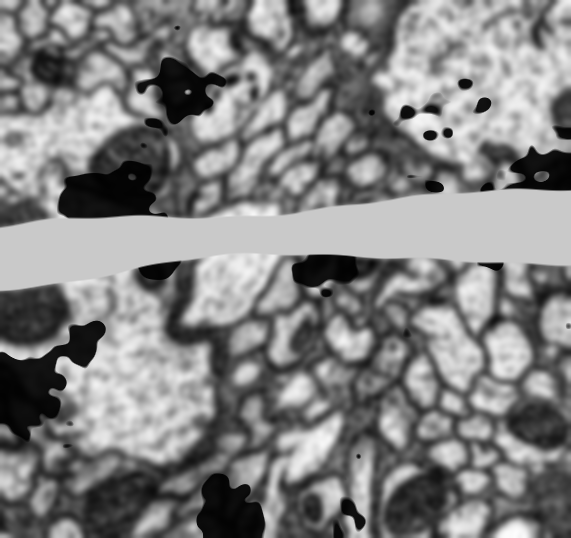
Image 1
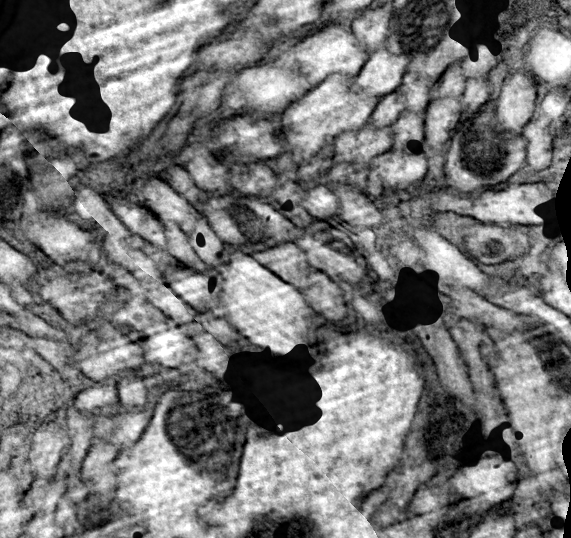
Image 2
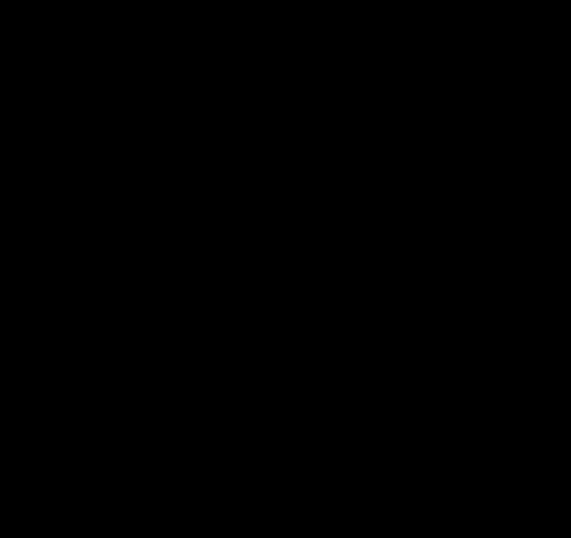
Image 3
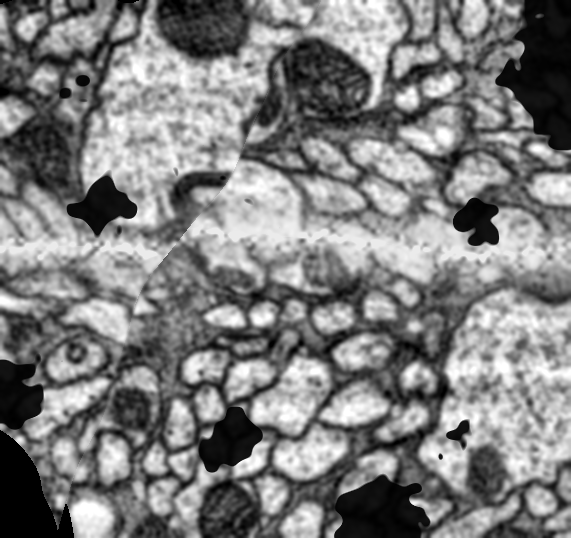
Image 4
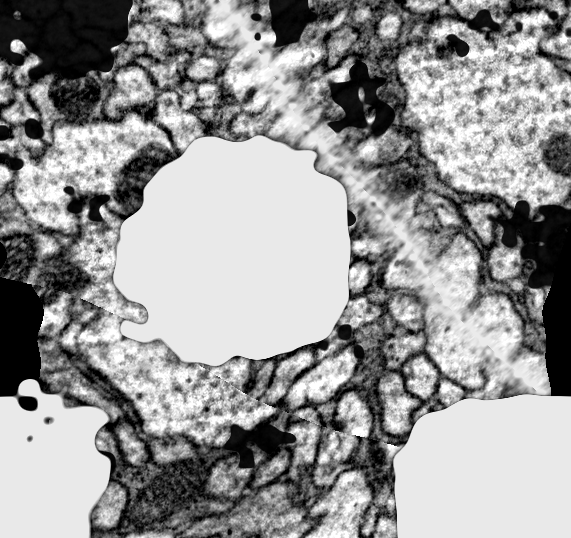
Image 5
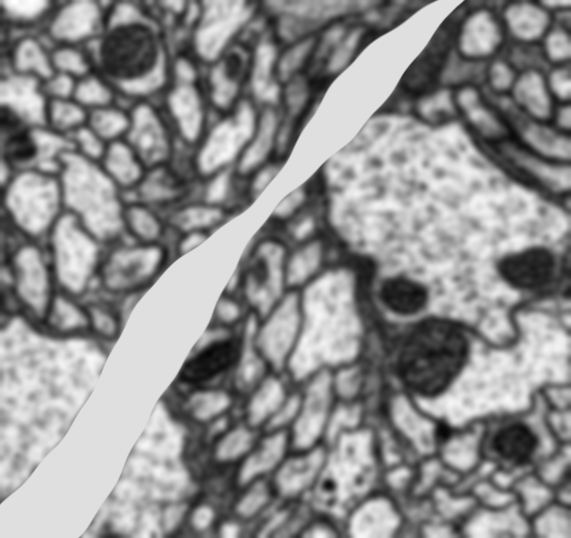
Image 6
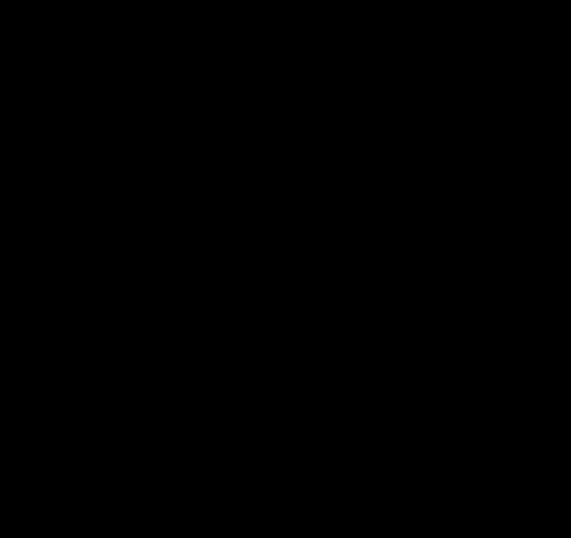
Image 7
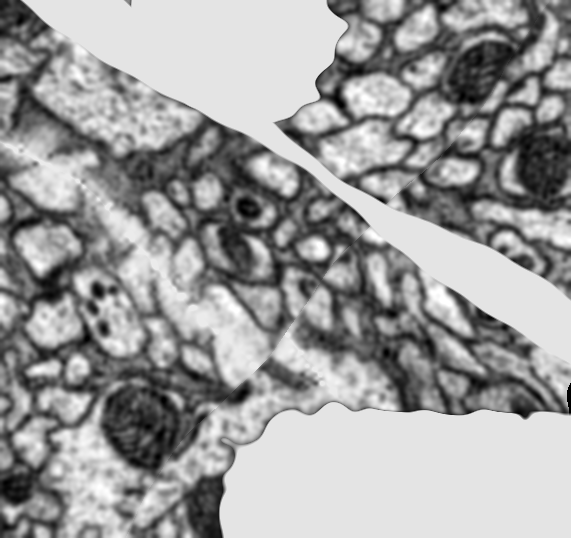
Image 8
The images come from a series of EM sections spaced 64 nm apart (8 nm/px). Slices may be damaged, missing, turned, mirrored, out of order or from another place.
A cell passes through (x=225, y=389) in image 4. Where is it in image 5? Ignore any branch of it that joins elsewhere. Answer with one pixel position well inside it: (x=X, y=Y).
(x=421, y=376)

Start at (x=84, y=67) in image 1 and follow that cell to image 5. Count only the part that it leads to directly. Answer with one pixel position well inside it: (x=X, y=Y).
(x=134, y=89)

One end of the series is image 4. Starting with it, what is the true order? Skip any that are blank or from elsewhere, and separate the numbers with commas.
4, 2, 8, 1, 6, 5

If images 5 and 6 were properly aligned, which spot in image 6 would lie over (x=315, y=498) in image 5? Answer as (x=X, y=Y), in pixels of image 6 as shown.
(x=241, y=36)

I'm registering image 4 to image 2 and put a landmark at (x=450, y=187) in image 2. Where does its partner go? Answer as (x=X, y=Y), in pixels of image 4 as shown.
(x=151, y=370)

